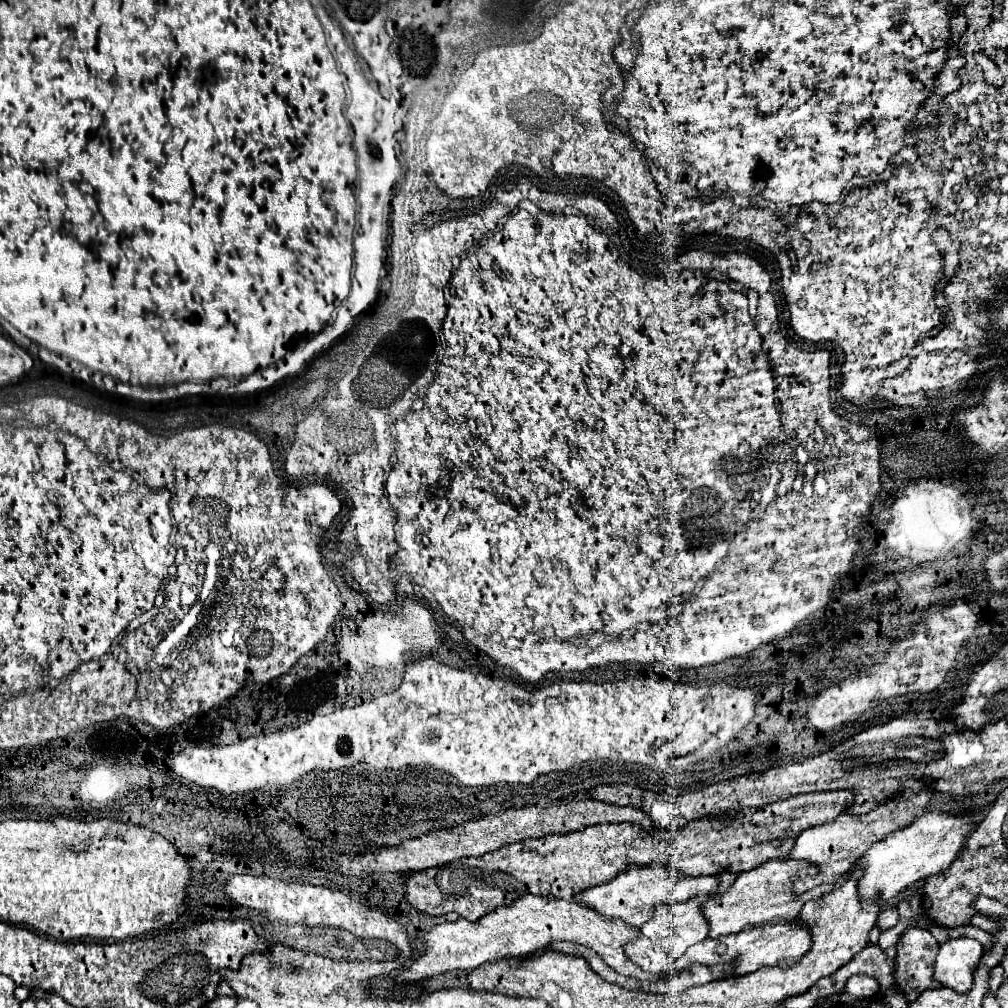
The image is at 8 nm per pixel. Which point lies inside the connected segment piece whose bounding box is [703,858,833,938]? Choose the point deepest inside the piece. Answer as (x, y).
(765, 894)

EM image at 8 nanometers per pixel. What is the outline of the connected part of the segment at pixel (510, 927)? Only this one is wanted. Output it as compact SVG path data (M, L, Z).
M525 894L515 904L501 906L475 922L459 918L455 922L433 926L425 934L419 956L411 962L409 968L405 968L395 976L395 982L417 982L449 970L471 972L485 962L497 962L511 956L527 956L557 940L569 940L595 950L609 968L613 968L623 976L631 976L635 980L647 980L647 982L661 980L661 976L645 972L627 958L623 946L633 942L635 936L641 936L637 928L631 928L621 920L603 920L597 912L591 912L589 908L583 908L575 902L555 896Z

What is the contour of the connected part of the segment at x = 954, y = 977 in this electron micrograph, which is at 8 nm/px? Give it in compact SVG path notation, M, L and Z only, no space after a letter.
M949 938L941 944L935 962L935 982L967 994L973 986L973 976L983 956L983 946L971 938Z

